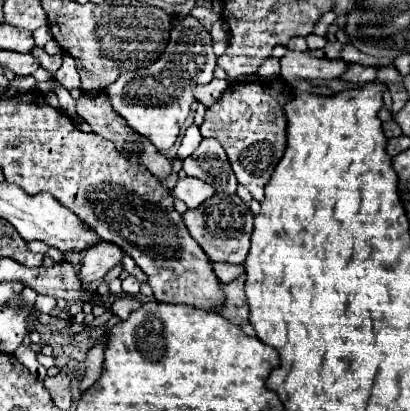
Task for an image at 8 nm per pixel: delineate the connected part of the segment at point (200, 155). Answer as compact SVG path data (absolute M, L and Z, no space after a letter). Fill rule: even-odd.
M202 139L194 155L184 159L184 171L190 177L208 181L222 193L236 193L238 181L232 173L230 161L224 153L224 147L216 139Z

